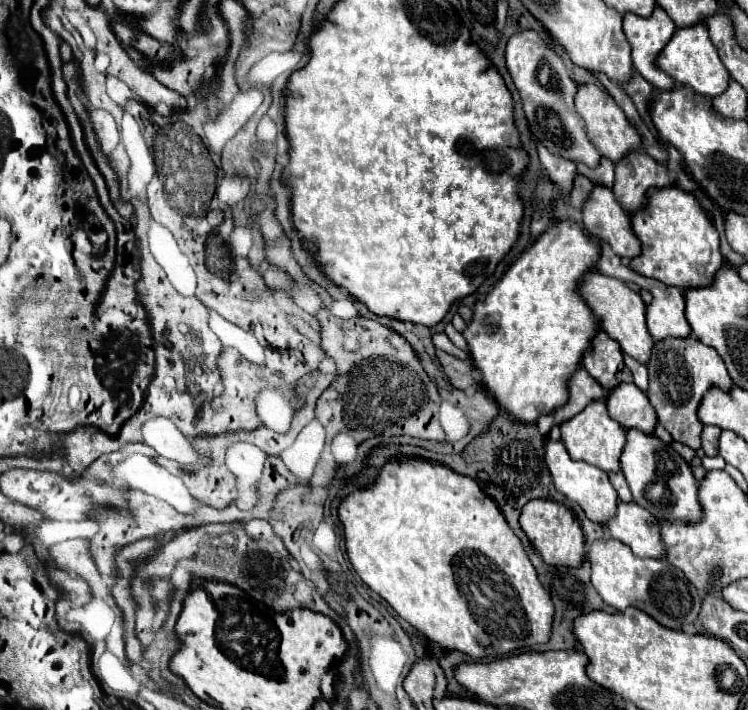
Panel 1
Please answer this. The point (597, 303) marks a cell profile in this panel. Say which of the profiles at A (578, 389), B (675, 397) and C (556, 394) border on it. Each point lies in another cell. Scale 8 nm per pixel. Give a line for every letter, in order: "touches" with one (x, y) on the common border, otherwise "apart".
A: apart
B: touches (651, 352)
C: touches (586, 301)

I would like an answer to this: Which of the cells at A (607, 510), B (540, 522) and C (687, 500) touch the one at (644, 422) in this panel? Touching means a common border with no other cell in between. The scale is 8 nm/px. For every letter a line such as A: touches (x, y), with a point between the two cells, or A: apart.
A: apart
B: apart
C: touches (640, 431)

